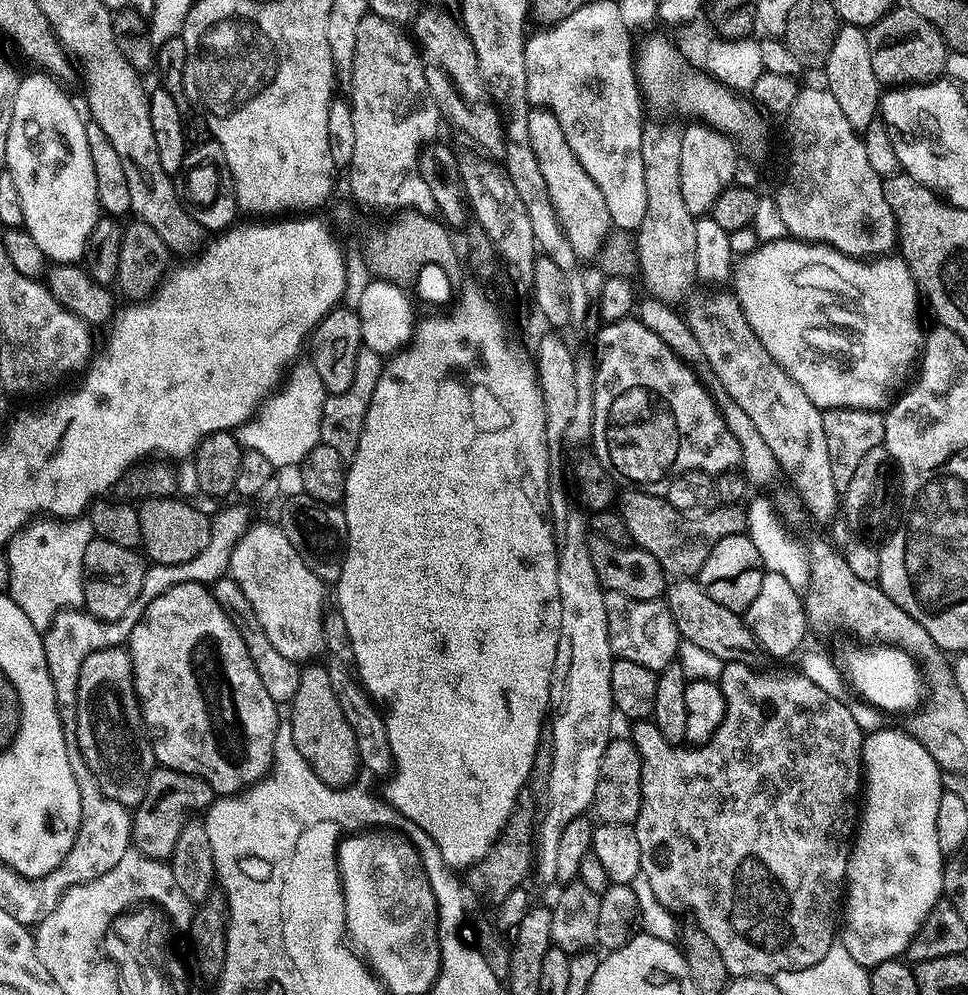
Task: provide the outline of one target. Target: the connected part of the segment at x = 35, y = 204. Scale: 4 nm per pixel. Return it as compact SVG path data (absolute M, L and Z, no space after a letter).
M47 74L21 79L14 98L14 118L10 118L10 134L6 138L6 171L18 190L24 215L23 229L56 264L75 264L85 255L87 242L102 216L98 202L98 178L94 178L94 162L90 162L90 146L86 146L85 117L80 117L72 100L61 85Z

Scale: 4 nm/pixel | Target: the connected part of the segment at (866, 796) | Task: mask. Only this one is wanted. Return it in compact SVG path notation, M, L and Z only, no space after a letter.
M884 728L881 732L868 732L864 738L864 755L862 757L862 811L858 816L858 827L854 832L854 843L848 853L848 875L846 877L846 911L842 916L842 941L850 956L862 967L873 969L876 965L903 957L908 951L908 944L914 934L927 920L932 909L941 903L944 891L944 869L946 867L945 853L938 846L938 802L946 791L945 785L940 785L942 773L940 768L930 758L930 754L907 731L899 732L896 728Z

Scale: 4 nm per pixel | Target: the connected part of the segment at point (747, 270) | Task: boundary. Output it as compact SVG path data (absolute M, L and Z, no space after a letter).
M783 238L784 240L772 240L769 244L761 243L755 247L752 252L745 252L735 261L734 267L730 272L730 288L734 293L736 300L742 306L744 311L744 317L746 322L750 326L750 330L754 330L754 334L758 338L758 342L762 342L762 346L766 346L766 354L770 354L770 358L774 358L774 362L778 366L782 366L782 370L788 375L793 382L798 386L802 386L802 390L806 394L806 398L810 398L810 402L814 402L817 408L823 410L825 408L871 408L873 410L884 410L891 405L894 397L905 387L906 381L909 379L908 371L913 371L914 365L919 361L922 355L922 349L924 347L924 338L926 335L925 329L920 329L920 304L922 308L922 300L918 295L918 289L916 287L916 280L910 274L907 264L903 259L896 254L884 254L879 258L857 258L855 256L848 256L844 252L840 252L837 248L830 247L829 244L818 244L815 242L809 242L806 240L797 240L795 238Z

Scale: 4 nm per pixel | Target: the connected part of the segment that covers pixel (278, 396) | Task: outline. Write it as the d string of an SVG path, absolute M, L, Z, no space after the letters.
M308 360L297 361L289 369L283 384L273 393L274 398L267 397L261 403L255 416L240 432L243 445L251 451L265 455L274 468L292 465L295 467L303 463L306 454L320 443L322 406L325 405L327 396L318 370Z

